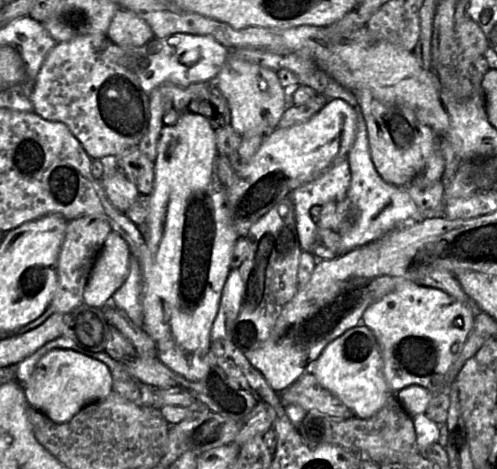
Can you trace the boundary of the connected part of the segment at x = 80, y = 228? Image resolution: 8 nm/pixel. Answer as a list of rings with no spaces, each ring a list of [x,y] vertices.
[[[82,216],[68,221],[57,261],[57,287],[49,305],[38,318],[12,332],[9,332],[7,335],[21,335],[39,326],[52,314],[66,314],[83,304],[85,286],[95,260],[110,232],[111,227],[109,223],[94,216]]]

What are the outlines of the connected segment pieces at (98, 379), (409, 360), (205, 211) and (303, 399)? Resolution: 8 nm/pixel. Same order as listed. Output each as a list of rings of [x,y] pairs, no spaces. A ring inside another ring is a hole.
[[[53,349],[36,364],[22,385],[28,405],[55,423],[69,421],[85,405],[106,398],[112,391],[112,376],[101,361],[69,349]]]
[[[402,281],[392,292],[372,303],[364,311],[360,325],[368,327],[378,341],[384,378],[393,395],[412,384],[438,394],[447,392],[448,386],[454,382],[454,361],[472,331],[475,315],[473,308],[437,288]]]
[[[212,82],[195,83],[188,87],[164,84],[149,94],[147,134],[155,143],[156,158],[153,162],[154,182],[149,197],[146,237],[141,246],[143,328],[156,344],[157,359],[189,381],[203,379],[210,370],[211,328],[223,287],[231,272],[235,243],[240,238],[232,226],[224,186],[217,173],[219,153],[215,129],[206,117],[200,115],[197,107],[197,100],[209,99],[211,86]]]
[[[311,372],[303,374],[279,394],[284,406],[296,404],[307,413],[319,412],[333,419],[353,417],[351,410],[337,396],[325,389]]]

